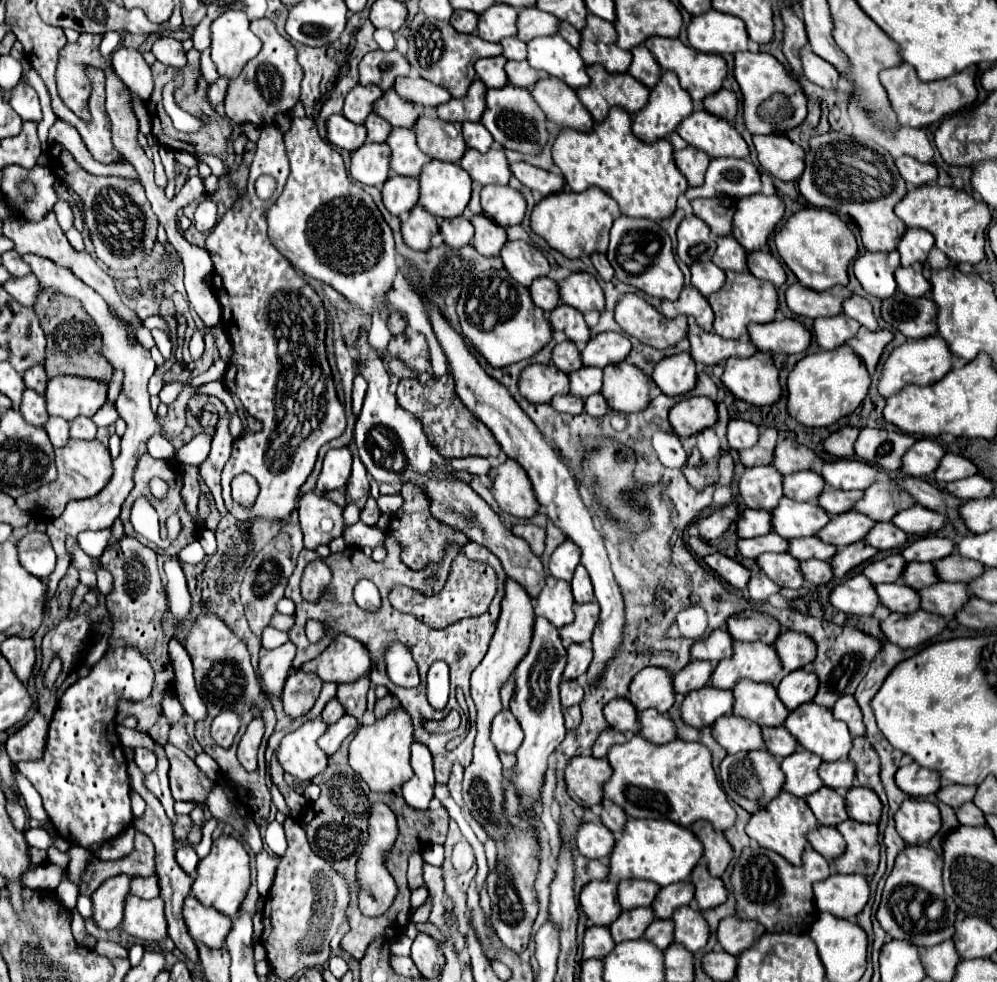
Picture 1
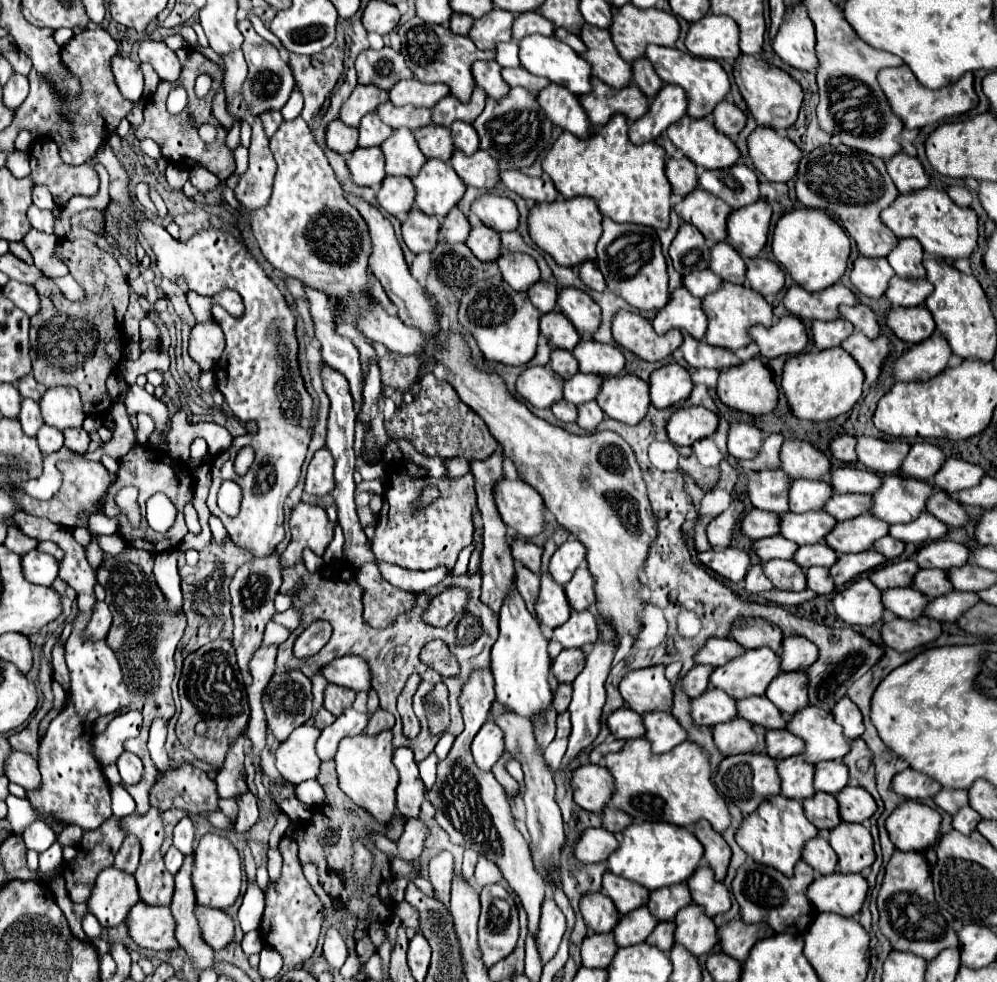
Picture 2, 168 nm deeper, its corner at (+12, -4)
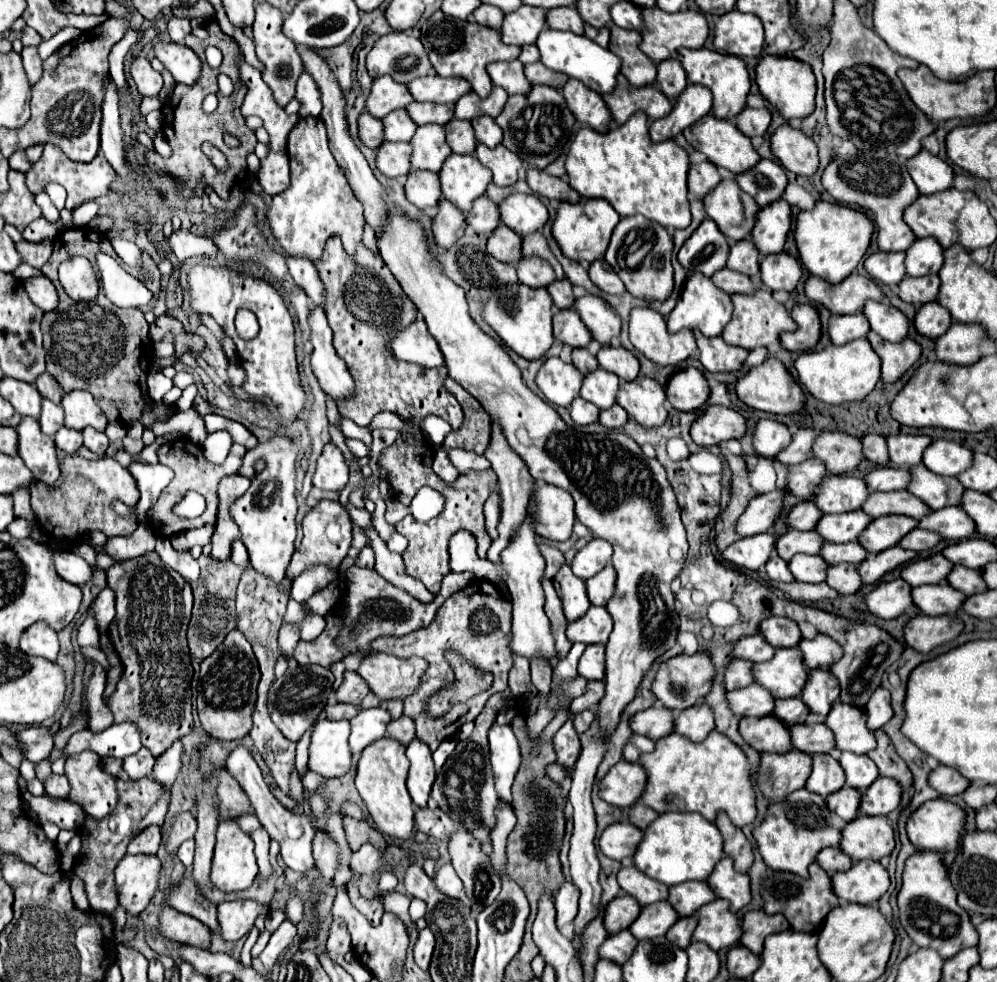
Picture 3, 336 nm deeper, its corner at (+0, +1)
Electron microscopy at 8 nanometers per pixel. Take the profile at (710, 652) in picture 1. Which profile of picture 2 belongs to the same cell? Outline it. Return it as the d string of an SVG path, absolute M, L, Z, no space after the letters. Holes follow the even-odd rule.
M714 637L714 639L708 639L708 643L698 651L696 663L708 663L708 665L720 667L732 661L732 657L740 657L740 653L744 653L744 649L730 637L728 639Z

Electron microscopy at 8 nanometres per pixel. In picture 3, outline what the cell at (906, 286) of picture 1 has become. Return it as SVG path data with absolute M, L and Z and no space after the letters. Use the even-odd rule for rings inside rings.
M928 274L928 276L920 276L920 278L906 276L898 284L898 296L904 302L910 302L914 306L934 302L938 296L938 290L940 290L940 278L936 274Z

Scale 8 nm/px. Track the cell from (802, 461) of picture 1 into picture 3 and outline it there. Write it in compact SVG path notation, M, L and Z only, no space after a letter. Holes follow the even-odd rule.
M820 432L812 444L812 454L824 462L830 474L854 470L862 458L860 440L842 432Z

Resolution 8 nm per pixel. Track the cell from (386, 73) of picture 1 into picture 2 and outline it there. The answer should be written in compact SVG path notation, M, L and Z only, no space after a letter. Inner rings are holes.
M392 47L362 51L356 59L356 71L358 83L376 85L384 91L390 91L392 85L402 79L412 79L412 71L408 69L404 55Z

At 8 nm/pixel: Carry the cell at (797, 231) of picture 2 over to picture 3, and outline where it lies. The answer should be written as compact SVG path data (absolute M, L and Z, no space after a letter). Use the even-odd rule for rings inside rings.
M818 200L812 210L804 210L798 214L794 240L800 252L800 262L810 274L820 276L830 284L838 284L844 278L848 278L850 272L862 260L870 244L872 232L874 232L874 226L866 218L866 214L840 204Z

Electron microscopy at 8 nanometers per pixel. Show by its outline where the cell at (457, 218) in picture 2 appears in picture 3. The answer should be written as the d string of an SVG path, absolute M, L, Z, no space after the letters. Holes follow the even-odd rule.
M486 196L476 198L474 204L472 204L472 210L466 214L466 224L476 234L490 236L492 230L498 226L498 222L500 222L498 206L494 202L490 202Z

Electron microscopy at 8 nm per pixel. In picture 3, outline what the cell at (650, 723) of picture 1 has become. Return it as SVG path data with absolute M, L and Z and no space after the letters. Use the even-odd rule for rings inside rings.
M706 704L686 708L674 718L674 732L692 742L702 742L710 730L714 730L714 714Z

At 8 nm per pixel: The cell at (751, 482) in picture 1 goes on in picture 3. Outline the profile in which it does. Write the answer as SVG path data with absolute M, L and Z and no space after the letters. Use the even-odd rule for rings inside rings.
M816 458L804 460L788 468L784 490L800 500L810 500L812 492L816 490L816 484L820 484L824 476L826 476L826 468L824 464L820 464L820 460Z

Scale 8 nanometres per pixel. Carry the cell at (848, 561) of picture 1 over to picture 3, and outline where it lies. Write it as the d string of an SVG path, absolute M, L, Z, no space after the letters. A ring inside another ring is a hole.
M900 546L882 550L878 554L868 554L860 564L858 564L858 574L864 584L874 584L878 582L886 572L894 570L900 564L910 562L916 556L912 550L902 550Z

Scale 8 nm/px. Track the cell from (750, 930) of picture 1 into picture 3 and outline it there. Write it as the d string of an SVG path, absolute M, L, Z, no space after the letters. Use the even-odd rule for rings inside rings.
M752 910L752 912L746 912L742 918L744 934L742 934L740 942L758 956L758 954L762 954L764 938L770 932L776 934L776 932L784 932L788 928L790 928L790 924L788 924L788 920L784 920L782 914L768 916L762 910Z

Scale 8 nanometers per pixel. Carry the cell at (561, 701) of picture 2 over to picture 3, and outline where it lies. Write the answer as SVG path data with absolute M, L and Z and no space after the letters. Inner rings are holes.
M590 680L586 686L586 692L572 700L572 704L570 704L572 714L578 714L586 708L594 708L602 700L602 696L604 696L604 682L602 680Z

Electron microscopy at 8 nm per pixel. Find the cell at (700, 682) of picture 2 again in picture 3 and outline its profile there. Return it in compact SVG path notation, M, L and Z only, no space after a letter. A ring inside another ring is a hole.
M730 660L730 664L726 666L724 672L724 688L726 690L736 690L736 688L744 688L748 684L752 684L752 674L750 674L750 666L752 662L748 660Z

